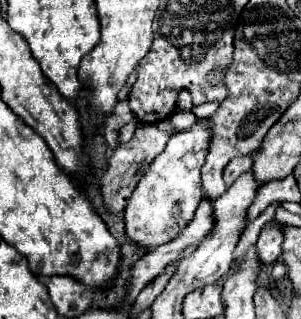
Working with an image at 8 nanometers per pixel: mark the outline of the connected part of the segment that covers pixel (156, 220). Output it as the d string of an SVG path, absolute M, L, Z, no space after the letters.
M209 118L197 120L191 128L175 132L165 150L151 162L149 170L139 180L133 196L125 208L127 234L141 248L155 248L173 240L195 216L199 202L203 200L201 190L201 166L205 164L207 150L211 146L211 124Z

